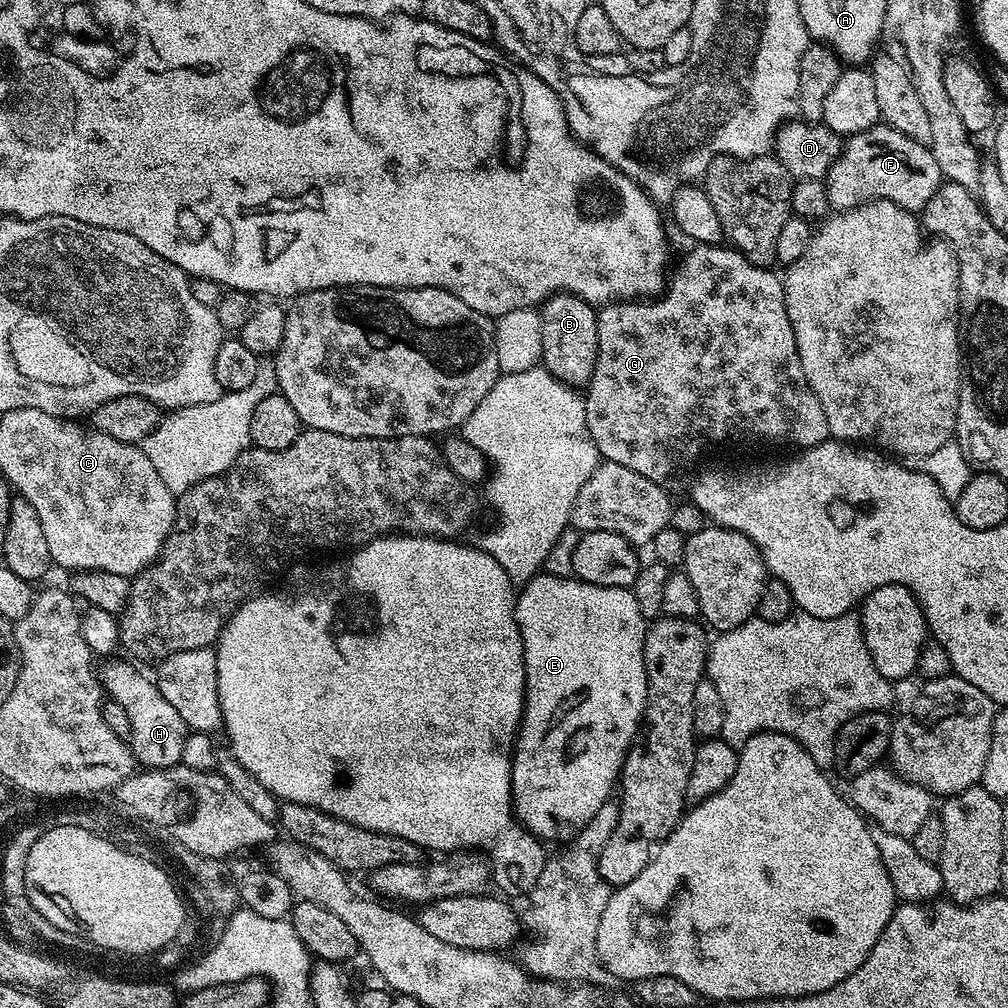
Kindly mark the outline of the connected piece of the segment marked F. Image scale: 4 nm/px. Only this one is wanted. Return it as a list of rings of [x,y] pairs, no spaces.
[[[883,122],[870,130],[847,137],[840,156],[830,166],[826,177],[828,203],[833,209],[857,208],[872,200],[889,200],[908,212],[923,213],[926,202],[934,198],[942,177],[934,162],[931,147],[908,138]]]

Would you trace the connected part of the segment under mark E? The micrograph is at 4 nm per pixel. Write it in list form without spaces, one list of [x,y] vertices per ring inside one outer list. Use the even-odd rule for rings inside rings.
[[[537,574],[519,589],[516,598],[516,620],[520,624],[520,633],[524,643],[524,715],[520,721],[518,735],[514,740],[512,753],[512,807],[521,824],[528,831],[539,836],[541,841],[556,840],[560,836],[560,824],[571,830],[579,830],[602,810],[604,804],[613,799],[620,773],[624,770],[624,759],[638,736],[636,723],[641,723],[644,706],[648,702],[648,675],[644,665],[644,633],[646,622],[634,594],[627,588],[594,586],[567,576]]]

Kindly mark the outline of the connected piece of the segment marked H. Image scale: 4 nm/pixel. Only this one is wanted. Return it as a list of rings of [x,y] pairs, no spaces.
[[[118,660],[99,671],[98,679],[105,693],[127,712],[132,733],[129,736],[132,754],[139,765],[149,768],[169,768],[180,763],[186,729],[174,706],[162,697],[155,681],[146,678],[132,665]]]

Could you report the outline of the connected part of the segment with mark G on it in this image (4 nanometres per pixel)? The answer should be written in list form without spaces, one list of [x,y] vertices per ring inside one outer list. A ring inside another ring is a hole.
[[[696,244],[680,260],[680,265],[673,267],[670,272],[670,279],[667,281],[663,293],[655,298],[644,298],[639,302],[613,302],[603,305],[596,313],[598,322],[598,362],[594,362],[594,374],[586,391],[583,393],[584,409],[586,410],[586,430],[590,438],[596,443],[596,449],[600,451],[601,457],[610,462],[618,462],[618,466],[626,466],[626,470],[634,470],[634,474],[642,474],[646,478],[657,482],[665,482],[675,474],[679,468],[684,468],[707,444],[724,444],[727,440],[765,440],[768,444],[793,444],[793,449],[803,450],[813,448],[821,444],[823,440],[829,439],[830,433],[826,422],[826,410],[822,410],[822,402],[810,390],[810,382],[806,382],[806,374],[802,374],[802,362],[798,358],[798,346],[794,342],[794,330],[790,326],[790,314],[786,314],[786,298],[784,297],[784,281],[779,275],[775,276],[772,268],[763,268],[754,262],[750,262],[741,252],[731,246],[717,246],[715,244]]]

